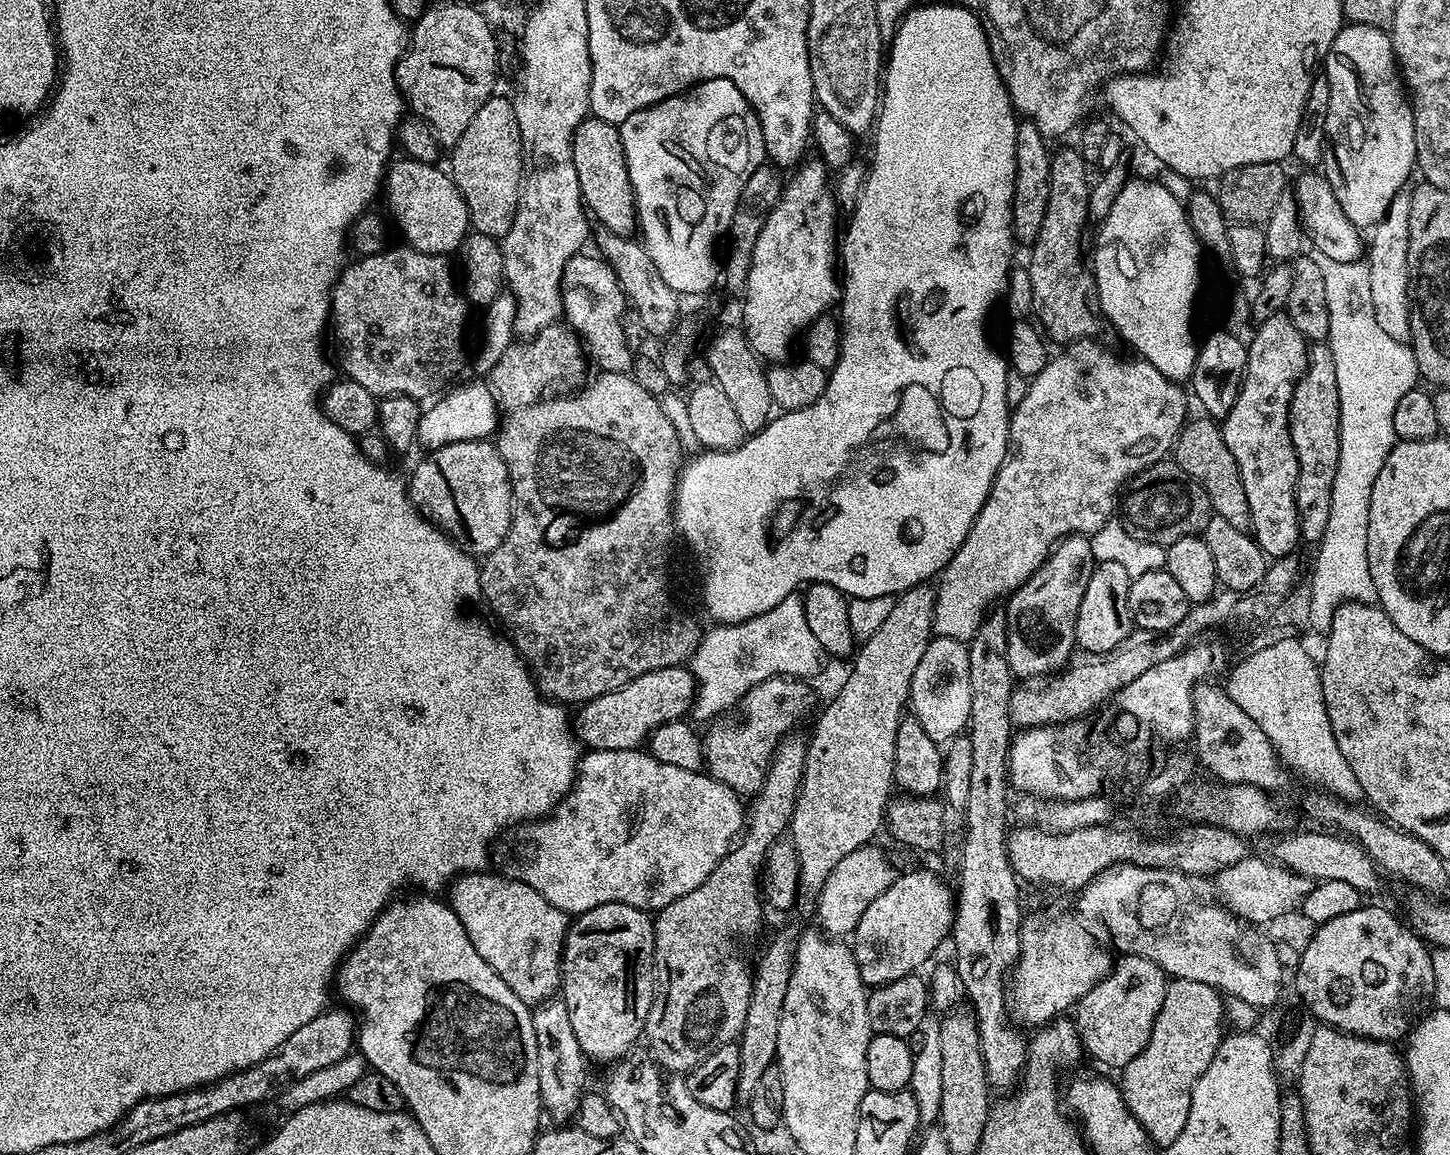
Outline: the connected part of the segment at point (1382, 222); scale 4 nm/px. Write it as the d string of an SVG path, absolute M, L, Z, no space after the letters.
M1405 190L1397 194L1394 202L1390 202L1390 206L1386 210L1386 214L1376 224L1371 225L1370 233L1366 240L1366 263L1368 273L1370 274L1370 303L1374 305L1374 319L1378 321L1378 327L1386 334L1390 334L1390 338L1404 342L1410 337L1410 297L1408 295L1408 255L1410 254L1410 202L1412 201L1411 191Z

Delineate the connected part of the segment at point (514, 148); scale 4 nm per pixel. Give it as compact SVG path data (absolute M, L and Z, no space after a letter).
M500 94L490 97L478 114L474 114L462 138L451 145L450 152L450 175L466 202L471 227L482 235L503 238L510 230L516 207L520 205L524 174L522 138L512 100L503 100Z

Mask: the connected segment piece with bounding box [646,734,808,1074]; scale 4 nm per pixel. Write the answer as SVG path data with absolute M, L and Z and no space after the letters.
M796 735L785 736L776 747L764 784L747 805L743 839L724 855L718 866L714 866L698 890L690 890L690 894L655 913L656 959L661 965L664 963L668 985L665 988L663 985L658 1010L648 1017L646 1040L648 1036L649 1046L660 1052L659 1067L669 1073L679 1073L676 1071L684 1064L680 1057L684 1044L680 1040L686 1039L688 1032L697 1032L701 1036L688 1052L689 1065L695 1066L721 1044L733 1043L744 1028L754 972L750 960L748 964L735 940L739 936L758 935L760 923L764 920L764 860L768 849L785 835L791 825L796 796L804 777L808 749L805 737Z

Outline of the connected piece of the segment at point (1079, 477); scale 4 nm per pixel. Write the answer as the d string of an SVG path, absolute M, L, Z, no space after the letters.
M1096 338L1078 340L1067 345L1065 352L1060 352L1049 359L1048 365L1045 366L1037 376L1031 377L1026 398L1022 402L1014 405L1010 412L1008 421L1008 442L1009 450L1004 458L1003 466L998 470L998 474L992 483L990 494L978 514L978 518L972 524L972 528L966 534L962 546L952 556L951 562L944 567L944 571L939 573L938 589L936 591L936 606L934 618L932 619L932 630L936 636L945 636L971 642L980 631L982 622L987 618L990 609L1005 598L1017 592L1031 576L1038 571L1041 566L1048 561L1048 556L1052 553L1053 548L1064 539L1065 536L1075 536L1077 534L1091 534L1097 532L1103 524L1109 523L1113 519L1112 511L1117 511L1118 497L1125 487L1126 481L1137 476L1143 468L1148 468L1165 459L1173 451L1176 443L1176 437L1180 435L1180 429L1184 427L1189 419L1188 400L1190 396L1187 391L1184 392L1179 383L1170 378L1166 378L1158 371L1151 362L1143 358L1131 358L1132 360L1120 361L1114 353L1108 348L1100 345L1101 341Z

